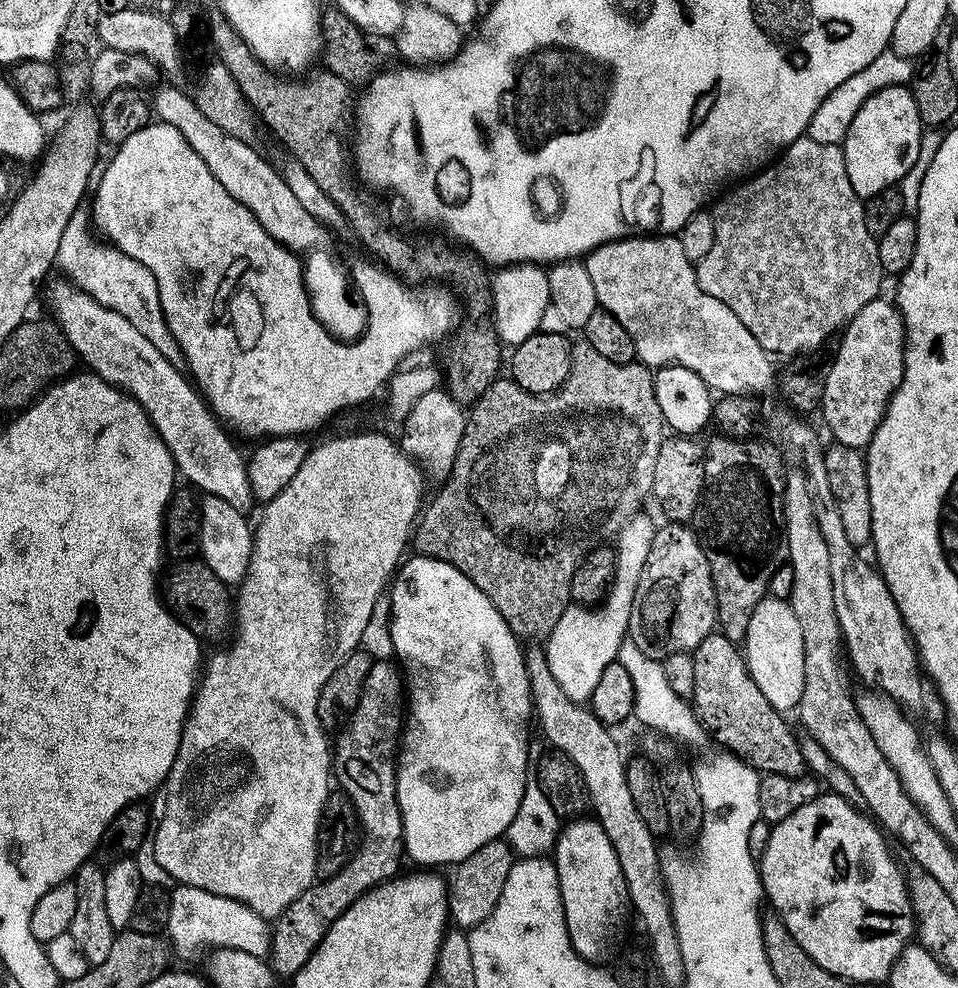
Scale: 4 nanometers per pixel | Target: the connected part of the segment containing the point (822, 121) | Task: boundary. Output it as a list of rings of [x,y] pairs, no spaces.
[[[891,50],[878,54],[878,58],[874,58],[874,62],[866,66],[866,70],[858,70],[858,74],[846,78],[846,82],[842,82],[842,86],[832,91],[818,106],[818,110],[814,110],[814,118],[810,118],[808,123],[807,136],[814,138],[814,142],[843,145],[846,134],[850,130],[850,122],[854,122],[854,114],[862,110],[862,102],[866,102],[866,98],[870,98],[883,88],[895,84],[911,85],[917,71],[917,65],[910,57],[902,57]]]

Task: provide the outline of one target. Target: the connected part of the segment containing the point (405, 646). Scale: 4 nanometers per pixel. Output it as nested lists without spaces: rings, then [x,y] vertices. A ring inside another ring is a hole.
[[[419,554],[413,557],[413,560],[405,559],[399,565],[391,581],[392,596],[390,595],[390,619],[388,621],[392,651],[395,659],[402,665],[402,672],[406,677],[406,727],[403,729],[402,739],[398,744],[398,759],[395,761],[397,804],[404,827],[403,851],[408,860],[409,858],[417,860],[420,863],[417,865],[420,866],[440,866],[436,864],[457,866],[470,854],[474,854],[480,846],[485,846],[491,840],[501,839],[514,819],[514,814],[522,799],[523,788],[530,775],[527,748],[530,739],[528,719],[531,721],[534,716],[532,685],[528,682],[525,653],[522,651],[521,641],[510,630],[502,614],[498,614],[494,602],[490,602],[490,598],[486,598],[486,594],[482,594],[482,590],[478,590],[478,586],[474,586],[474,582],[470,582],[466,574],[462,574],[445,560],[435,560]]]

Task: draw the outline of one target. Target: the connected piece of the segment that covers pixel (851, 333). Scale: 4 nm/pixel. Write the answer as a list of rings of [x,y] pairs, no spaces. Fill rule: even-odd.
[[[877,298],[862,306],[839,337],[840,349],[828,372],[823,373],[824,396],[819,411],[832,431],[831,439],[842,446],[867,449],[888,409],[888,401],[904,373],[904,320],[891,299]]]

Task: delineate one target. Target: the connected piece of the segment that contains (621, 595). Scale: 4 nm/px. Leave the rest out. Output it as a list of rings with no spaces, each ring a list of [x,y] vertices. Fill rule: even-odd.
[[[638,512],[629,519],[616,537],[615,574],[601,604],[597,608],[587,608],[575,602],[569,603],[545,639],[547,668],[564,696],[574,703],[584,704],[591,699],[602,670],[615,663],[619,657],[620,648],[628,633],[638,578],[641,577],[642,567],[646,564],[646,557],[653,544],[655,529],[655,522],[643,512]]]

